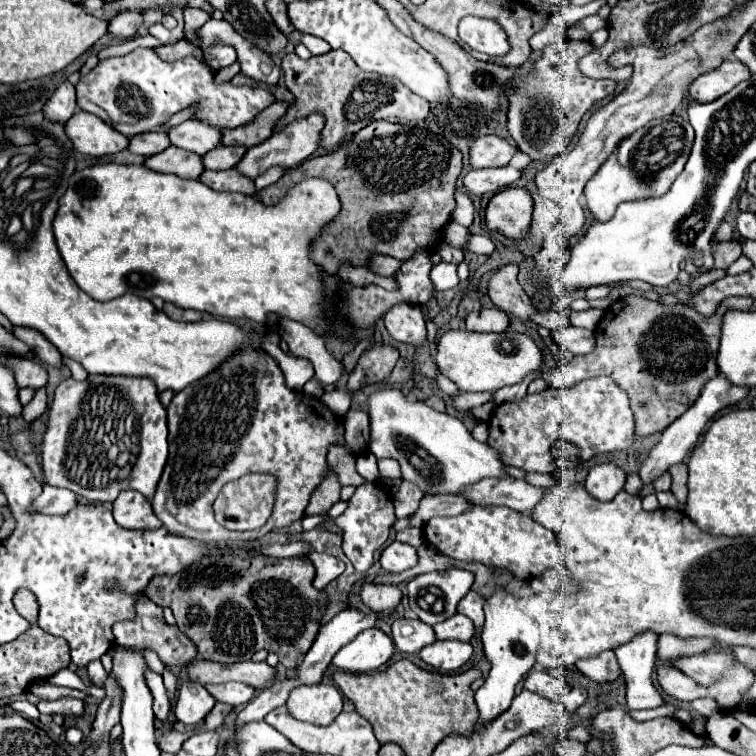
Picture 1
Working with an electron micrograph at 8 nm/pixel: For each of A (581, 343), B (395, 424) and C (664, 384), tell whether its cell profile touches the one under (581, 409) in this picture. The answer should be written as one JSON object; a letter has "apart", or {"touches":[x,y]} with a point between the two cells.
{"A":"apart","B":{"touches":[496,453]},"C":{"touches":[598,377]}}

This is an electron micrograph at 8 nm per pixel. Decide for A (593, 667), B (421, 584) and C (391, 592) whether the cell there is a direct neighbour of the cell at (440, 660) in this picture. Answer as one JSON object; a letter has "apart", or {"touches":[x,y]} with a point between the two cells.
{"A":"apart","B":"apart","C":"apart"}

